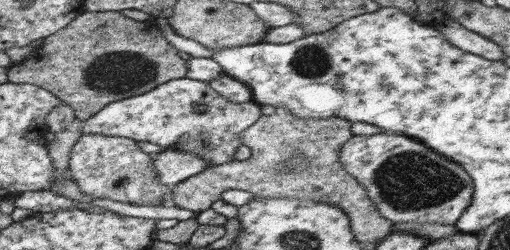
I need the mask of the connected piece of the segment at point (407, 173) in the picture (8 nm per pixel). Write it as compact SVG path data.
M395 133L353 134L340 147L340 164L364 186L380 214L394 224L440 222L454 225L475 196L475 183L459 164L434 152L419 140Z

